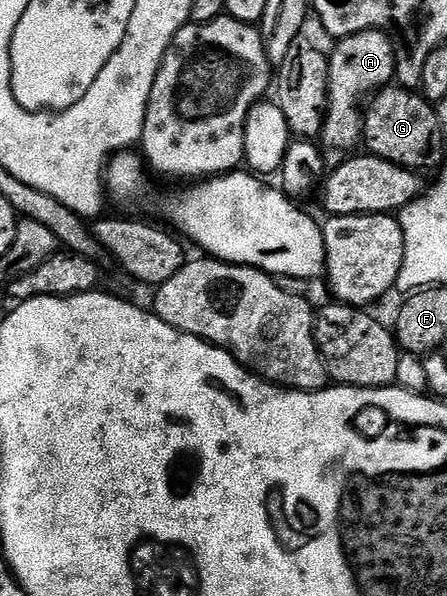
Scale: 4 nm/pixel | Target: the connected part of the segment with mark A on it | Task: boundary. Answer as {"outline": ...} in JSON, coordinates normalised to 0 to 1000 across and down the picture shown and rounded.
{"outline":[[[843,47],[765,62],[752,74],[758,76],[736,87],[732,102],[732,190],[723,193],[723,215],[709,235],[725,250],[752,248],[767,255],[794,240],[805,240],[814,191],[808,176],[832,158],[868,146],[886,133],[888,109],[884,77],[872,60]]]}

